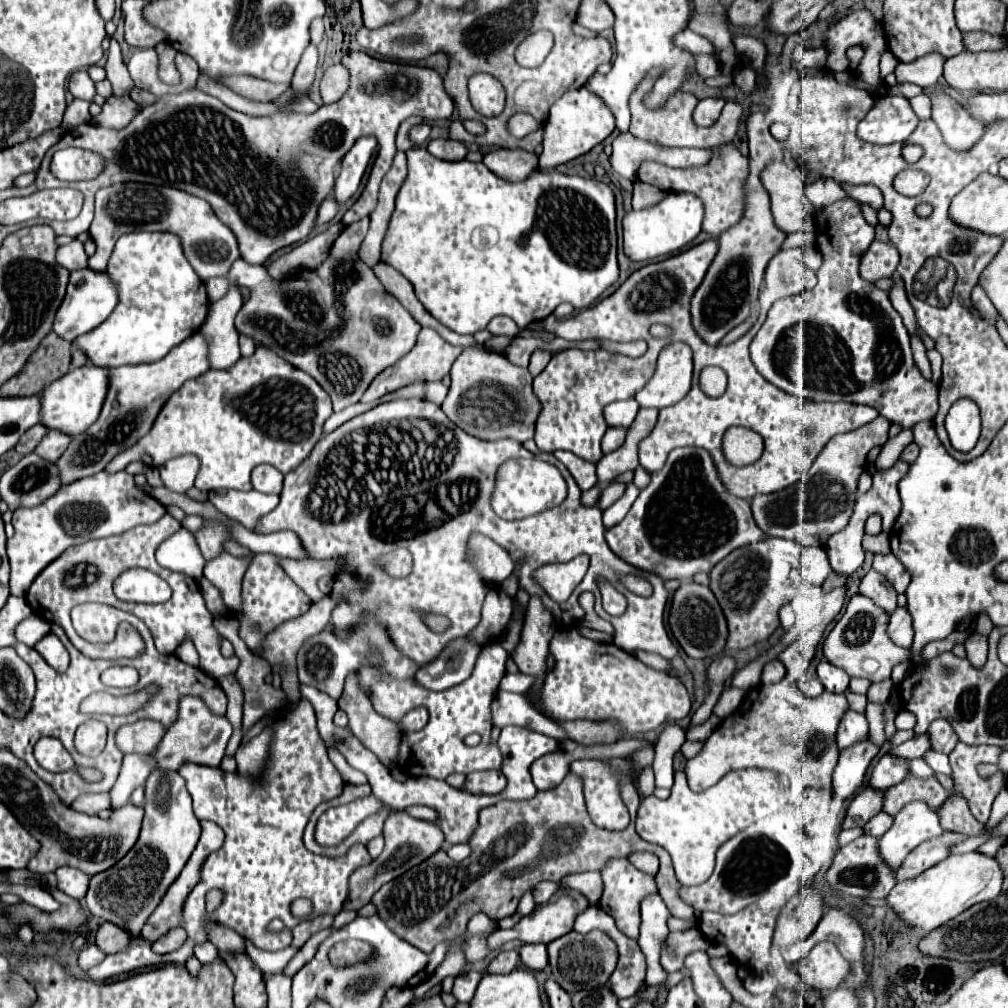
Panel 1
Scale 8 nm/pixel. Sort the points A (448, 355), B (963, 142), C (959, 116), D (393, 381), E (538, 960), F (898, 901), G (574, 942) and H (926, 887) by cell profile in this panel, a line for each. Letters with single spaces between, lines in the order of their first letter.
A D
B C
E
F H
G

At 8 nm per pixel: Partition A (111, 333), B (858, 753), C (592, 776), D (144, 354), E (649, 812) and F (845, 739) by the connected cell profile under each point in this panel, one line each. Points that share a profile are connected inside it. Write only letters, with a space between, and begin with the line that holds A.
A D
B
C
E
F

